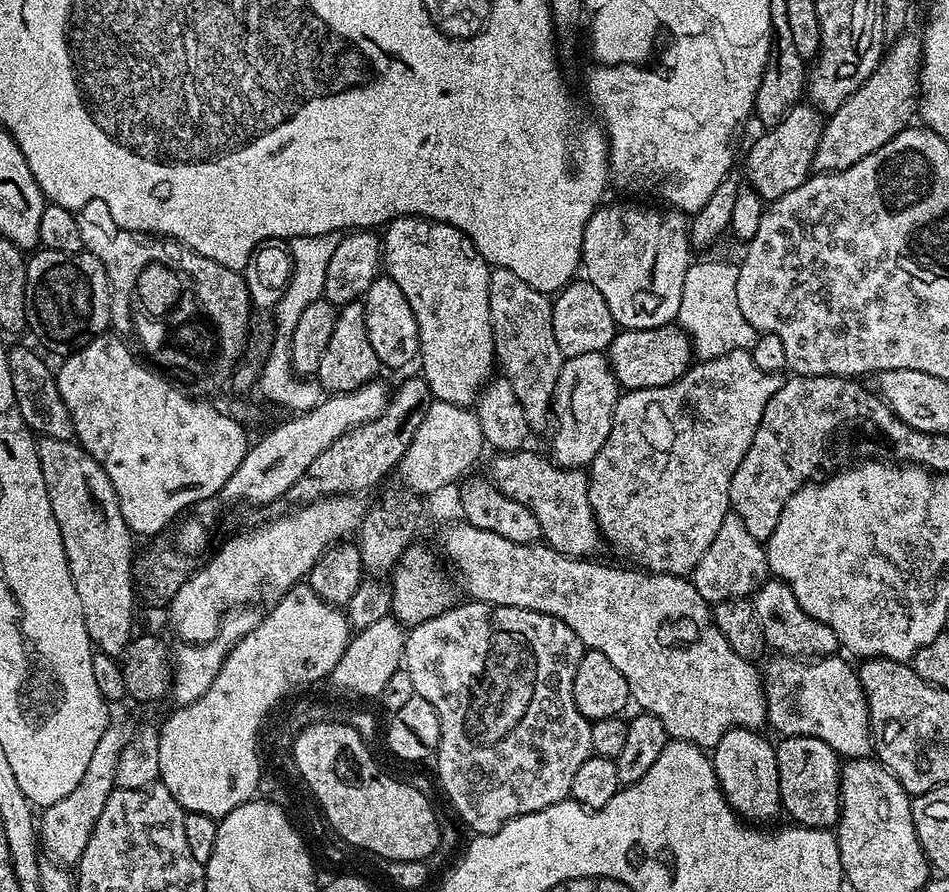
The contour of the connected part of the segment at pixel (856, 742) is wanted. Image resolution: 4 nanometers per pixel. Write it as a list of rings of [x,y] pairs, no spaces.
[[[779,654],[771,658],[773,660],[762,668],[767,723],[773,724],[781,737],[822,738],[841,758],[864,758],[873,751],[868,699],[864,697],[857,669],[851,668],[843,655],[816,658],[811,662]]]

